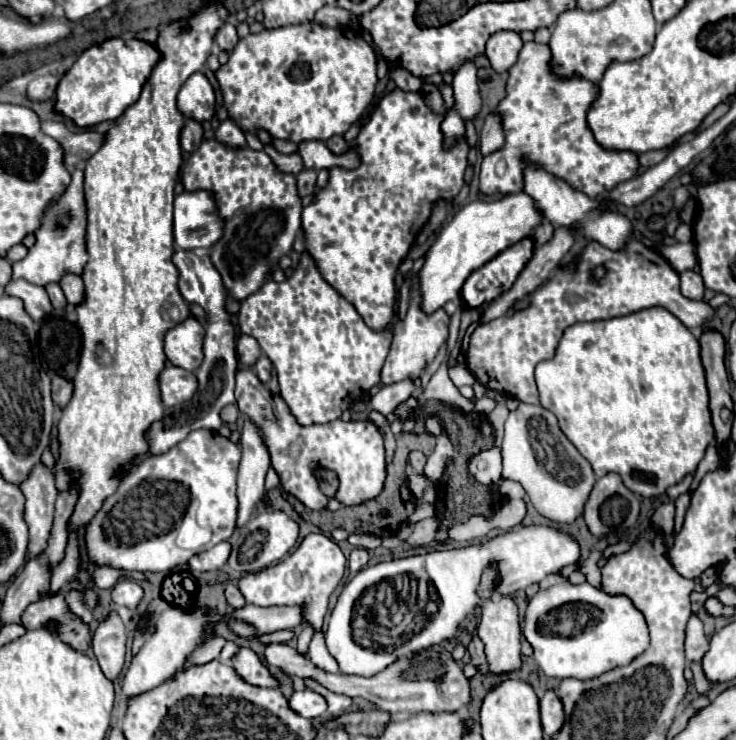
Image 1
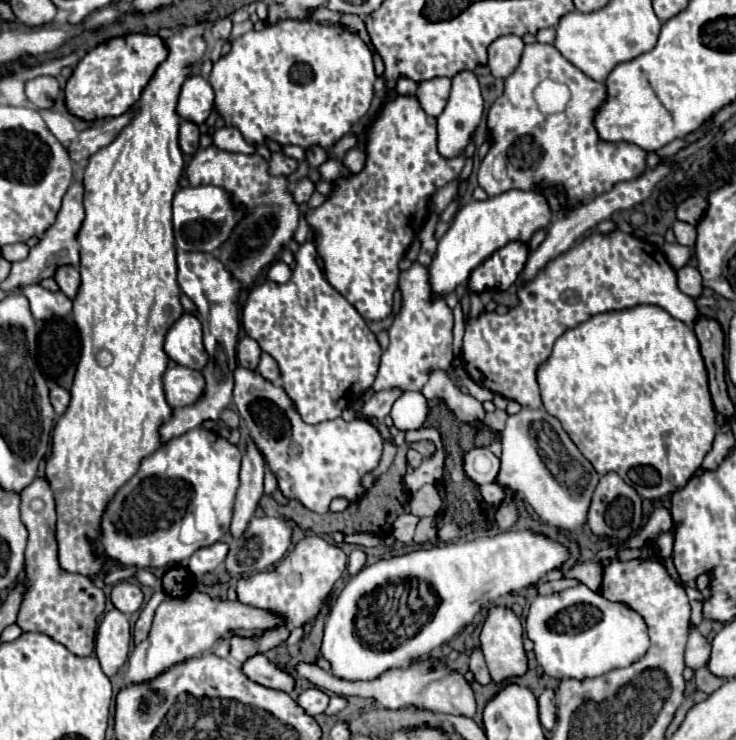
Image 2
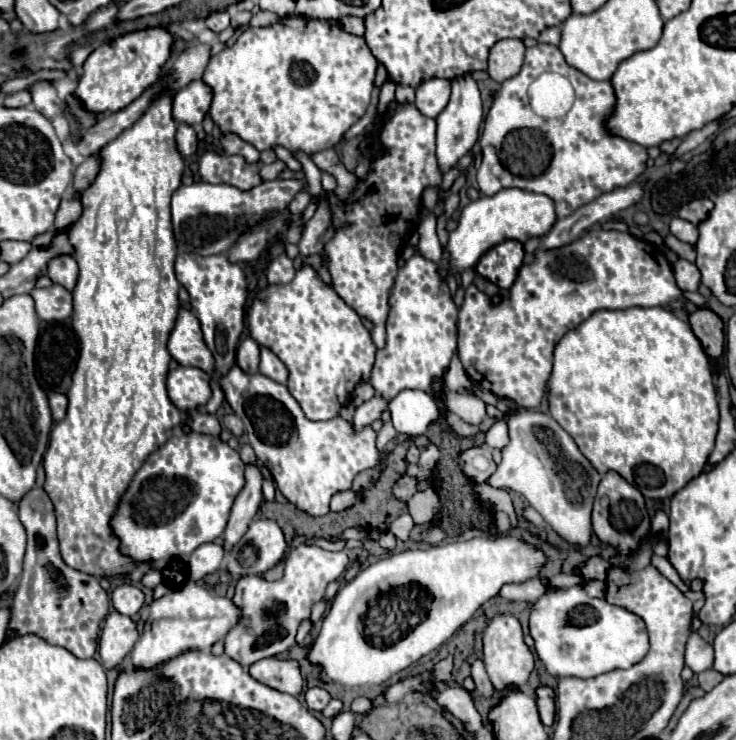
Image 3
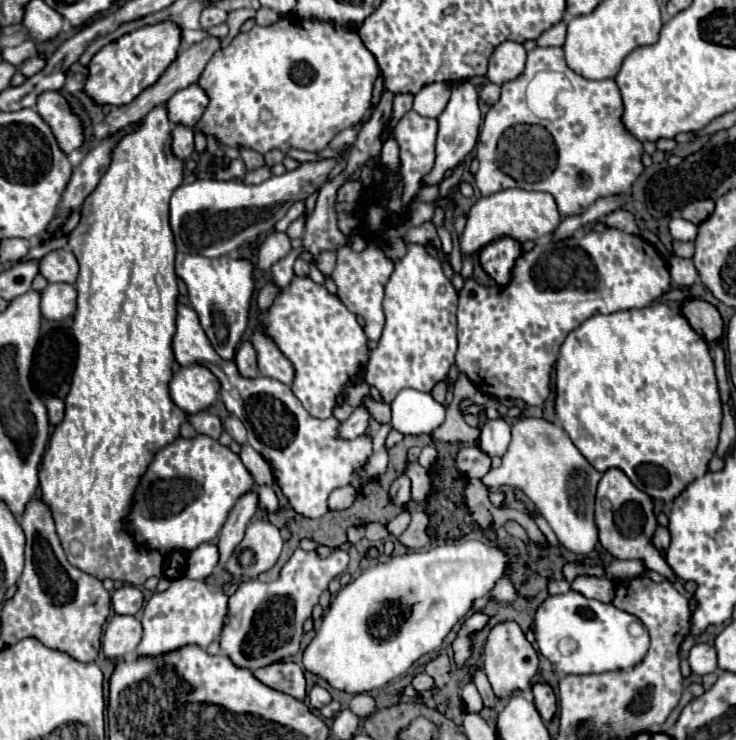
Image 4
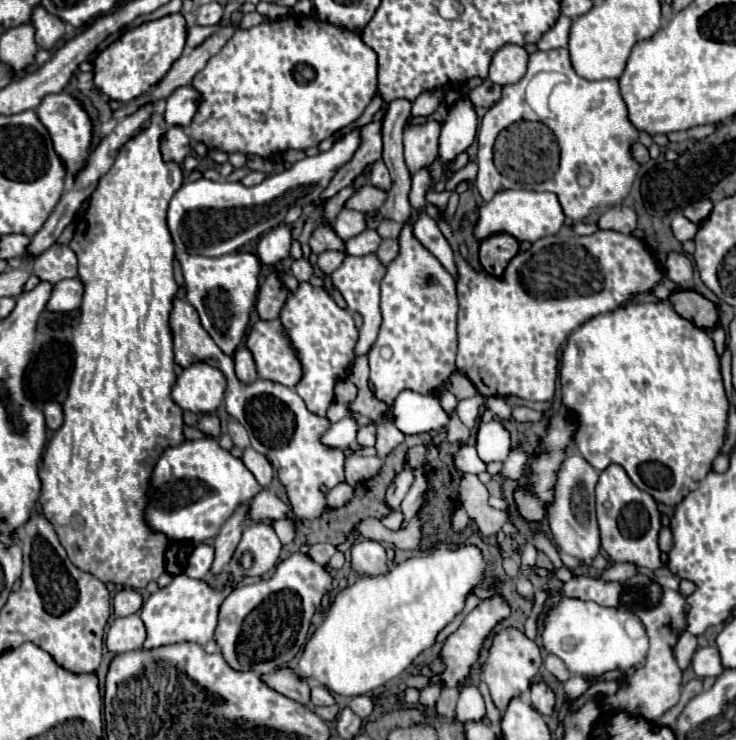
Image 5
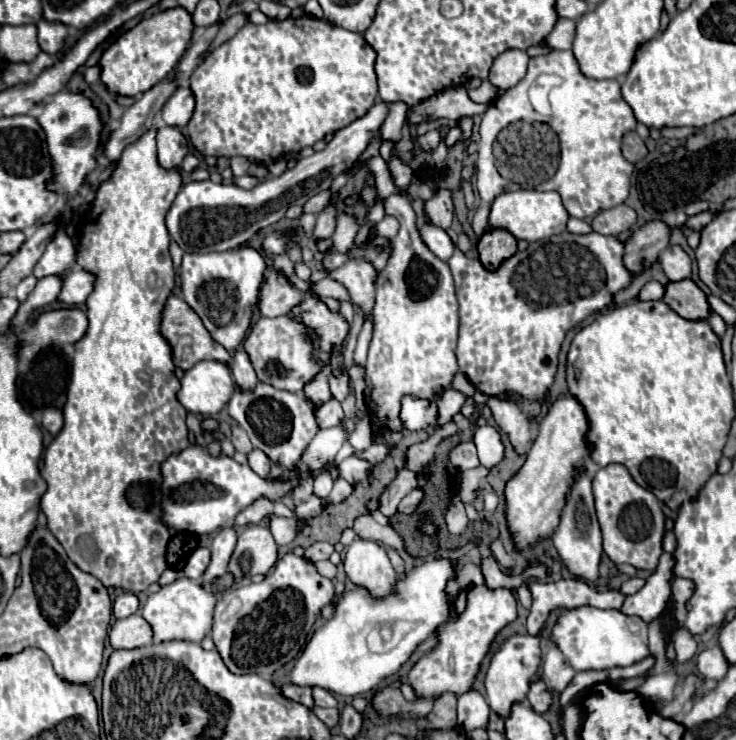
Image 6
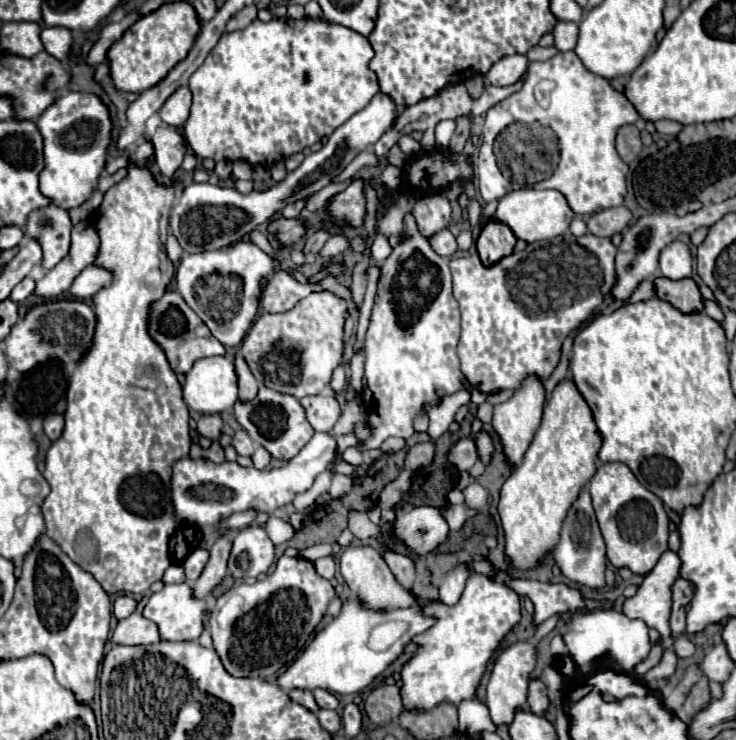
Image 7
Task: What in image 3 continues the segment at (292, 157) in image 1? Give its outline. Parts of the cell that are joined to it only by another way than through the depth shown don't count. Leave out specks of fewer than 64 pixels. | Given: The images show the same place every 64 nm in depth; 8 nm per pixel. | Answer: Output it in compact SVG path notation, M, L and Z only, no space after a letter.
M274 162L274 164L270 164L270 166L260 166L260 178L262 180L274 180L274 178L278 178L278 174L284 170L286 166L284 166L284 162Z

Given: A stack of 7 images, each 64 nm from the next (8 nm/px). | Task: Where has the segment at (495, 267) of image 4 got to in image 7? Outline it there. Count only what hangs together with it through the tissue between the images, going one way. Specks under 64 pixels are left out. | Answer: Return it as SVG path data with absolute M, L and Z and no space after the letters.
M490 218L482 226L482 232L476 242L478 242L478 254L480 254L482 264L492 266L498 260L502 260L504 256L512 254L514 244L516 244L516 236L512 234L512 230L508 226Z

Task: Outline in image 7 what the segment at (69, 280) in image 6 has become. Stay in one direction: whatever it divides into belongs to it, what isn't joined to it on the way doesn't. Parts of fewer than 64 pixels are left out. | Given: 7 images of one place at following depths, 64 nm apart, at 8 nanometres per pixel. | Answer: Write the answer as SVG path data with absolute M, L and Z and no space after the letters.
M88 266L74 280L70 292L74 298L86 300L86 298L92 298L92 294L96 294L96 290L102 290L104 286L108 286L108 282L112 282L112 274L108 274L108 270L100 270L100 266Z

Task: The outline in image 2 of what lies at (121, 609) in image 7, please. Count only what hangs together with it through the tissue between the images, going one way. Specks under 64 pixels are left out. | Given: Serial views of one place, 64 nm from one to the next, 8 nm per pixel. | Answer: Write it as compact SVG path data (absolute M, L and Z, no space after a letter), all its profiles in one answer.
M118 582L114 588L112 588L112 594L110 594L110 600L112 604L124 612L124 614L134 614L136 610L140 610L142 606L142 590L140 586L132 584L132 582Z

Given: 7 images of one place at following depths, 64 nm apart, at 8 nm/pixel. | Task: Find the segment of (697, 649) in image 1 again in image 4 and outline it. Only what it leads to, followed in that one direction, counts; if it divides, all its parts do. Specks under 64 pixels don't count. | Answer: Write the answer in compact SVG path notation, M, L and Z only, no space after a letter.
M698 642L688 654L688 662L690 662L692 672L698 674L698 676L704 676L704 674L710 674L710 672L718 670L718 666L716 666L716 650L710 644L700 644Z

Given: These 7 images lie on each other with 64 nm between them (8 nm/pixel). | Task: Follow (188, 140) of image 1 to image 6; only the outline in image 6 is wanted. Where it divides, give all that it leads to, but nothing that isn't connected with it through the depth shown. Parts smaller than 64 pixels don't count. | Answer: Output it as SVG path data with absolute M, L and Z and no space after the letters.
M158 128L156 132L156 142L158 142L158 162L162 168L172 170L180 168L184 156L188 154L188 140L178 128Z

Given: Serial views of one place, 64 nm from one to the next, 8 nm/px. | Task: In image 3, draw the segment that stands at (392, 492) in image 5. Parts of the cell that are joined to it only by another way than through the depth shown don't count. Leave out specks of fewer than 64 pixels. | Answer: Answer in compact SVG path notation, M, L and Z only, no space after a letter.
M404 474L404 476L400 476L400 478L398 478L398 482L394 484L392 492L394 492L394 496L396 496L398 500L408 502L408 500L416 494L416 480L414 480L414 478L410 478L408 474Z

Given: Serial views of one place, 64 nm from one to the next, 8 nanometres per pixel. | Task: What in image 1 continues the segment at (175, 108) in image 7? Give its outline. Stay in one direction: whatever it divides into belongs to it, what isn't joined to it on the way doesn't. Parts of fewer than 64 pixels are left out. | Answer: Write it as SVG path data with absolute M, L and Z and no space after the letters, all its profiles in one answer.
M202 72L192 74L178 94L178 110L196 122L204 122L214 116L214 102L214 88Z

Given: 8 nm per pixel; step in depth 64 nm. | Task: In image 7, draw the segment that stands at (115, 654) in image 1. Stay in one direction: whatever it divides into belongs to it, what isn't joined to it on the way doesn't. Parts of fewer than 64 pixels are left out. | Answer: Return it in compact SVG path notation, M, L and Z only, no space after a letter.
M138 612L120 620L112 636L112 644L126 644L126 646L154 644L158 640L160 640L158 626Z

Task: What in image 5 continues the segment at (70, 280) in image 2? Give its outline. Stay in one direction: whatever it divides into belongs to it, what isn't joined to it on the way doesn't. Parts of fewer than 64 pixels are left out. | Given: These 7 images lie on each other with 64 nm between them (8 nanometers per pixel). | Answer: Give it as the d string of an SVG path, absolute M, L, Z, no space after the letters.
M52 244L44 254L40 254L32 264L34 274L46 282L60 282L64 278L74 278L78 274L76 254L66 244Z

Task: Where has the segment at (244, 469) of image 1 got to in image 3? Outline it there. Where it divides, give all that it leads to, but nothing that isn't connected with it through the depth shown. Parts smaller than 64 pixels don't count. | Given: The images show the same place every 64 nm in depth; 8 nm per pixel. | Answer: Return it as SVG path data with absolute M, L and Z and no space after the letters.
M246 466L246 484L234 500L228 526L224 530L224 550L228 552L248 530L262 504L262 476L256 466Z

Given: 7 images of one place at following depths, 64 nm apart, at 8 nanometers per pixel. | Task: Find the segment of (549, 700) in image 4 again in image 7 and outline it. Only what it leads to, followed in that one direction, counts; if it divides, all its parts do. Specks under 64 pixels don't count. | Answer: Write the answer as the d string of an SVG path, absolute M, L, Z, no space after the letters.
M530 680L528 684L528 706L534 714L544 714L544 710L548 708L546 686L540 680Z

